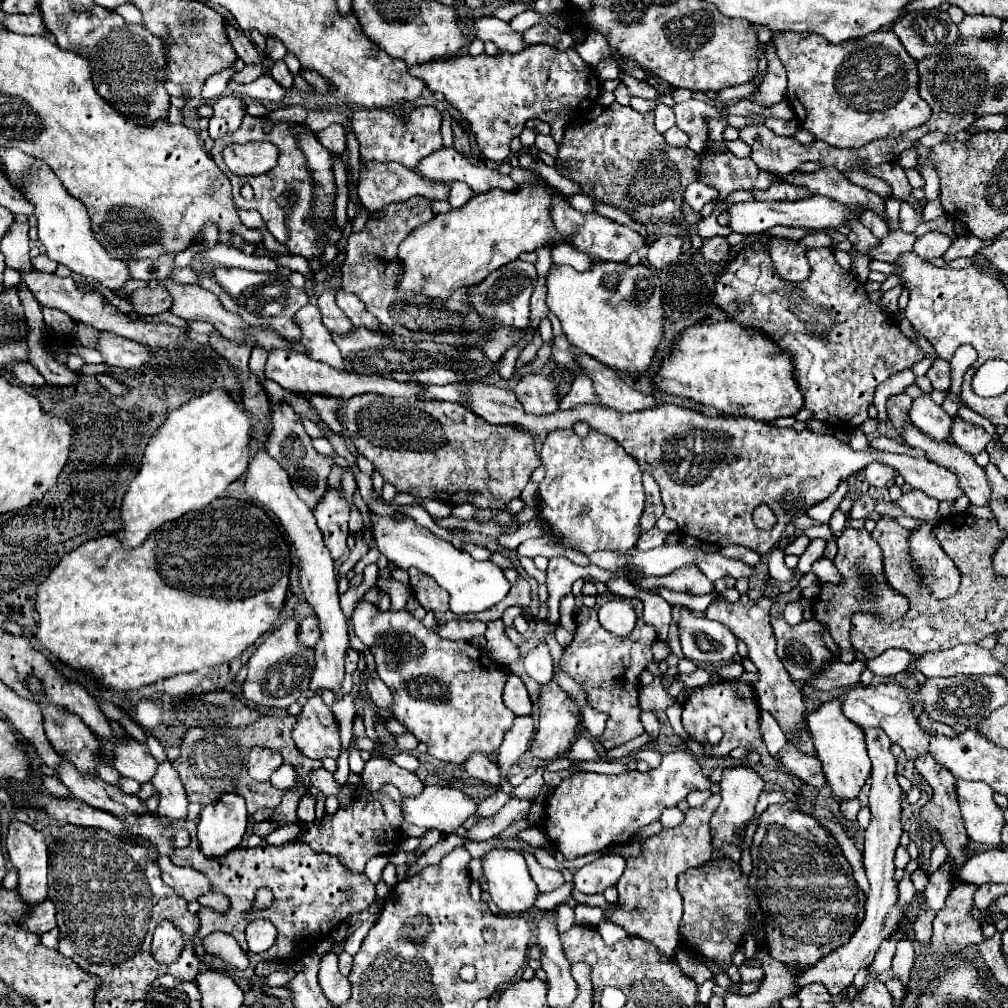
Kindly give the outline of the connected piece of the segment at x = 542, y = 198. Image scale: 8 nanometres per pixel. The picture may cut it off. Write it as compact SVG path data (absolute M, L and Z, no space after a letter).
M521 184L517 192L505 192L505 190L493 188L489 192L475 194L465 206L457 210L449 210L445 214L437 214L429 222L417 226L413 234L409 234L397 250L397 258L403 266L397 282L397 290L403 290L403 292L411 290L415 294L447 300L455 290L463 286L479 284L497 268L517 260L519 254L533 252L541 246L555 246L557 242L561 242L561 234L555 230L553 220L549 216L551 192L555 190L551 190L545 184Z

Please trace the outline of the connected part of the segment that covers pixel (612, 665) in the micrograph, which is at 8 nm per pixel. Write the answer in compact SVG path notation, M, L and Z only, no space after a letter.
M597 594L597 606L585 608L581 606L575 616L575 636L569 646L565 646L559 672L571 676L575 682L579 682L585 688L587 702L591 708L603 712L607 716L607 724L603 734L597 738L597 742L605 748L617 748L639 734L643 734L643 726L639 722L639 688L641 688L641 672L647 670L647 666L653 662L651 644L657 640L657 632L653 626L643 622L643 602L639 598L627 598L635 612L637 612L637 626L631 634L631 638L617 638L601 628L597 620L597 610L607 600L625 600L623 596L613 594Z

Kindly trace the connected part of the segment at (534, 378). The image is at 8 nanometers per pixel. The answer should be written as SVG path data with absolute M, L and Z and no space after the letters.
M527 374L515 386L515 396L527 414L553 414L559 408L559 396L553 380L543 374Z

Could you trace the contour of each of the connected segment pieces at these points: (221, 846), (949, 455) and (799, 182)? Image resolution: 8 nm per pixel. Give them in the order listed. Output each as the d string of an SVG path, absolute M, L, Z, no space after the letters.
M227 792L205 806L197 824L199 844L205 856L223 856L237 848L243 840L247 818L249 812L245 800L243 796L235 796L235 792Z
M905 424L901 430L901 438L907 446L911 448L921 448L929 460L935 464L941 464L943 468L949 468L953 472L965 492L965 496L971 500L971 504L977 506L989 506L989 482L985 476L985 470L977 466L975 458L969 456L967 452L961 452L957 444L947 442L947 444L937 444L937 440L925 436L923 432L917 432L913 424Z
M821 168L813 174L787 174L787 182L795 186L805 186L811 194L829 196L841 204L857 204L865 210L873 210L883 219L887 220L885 202L875 192L851 184L837 168Z

